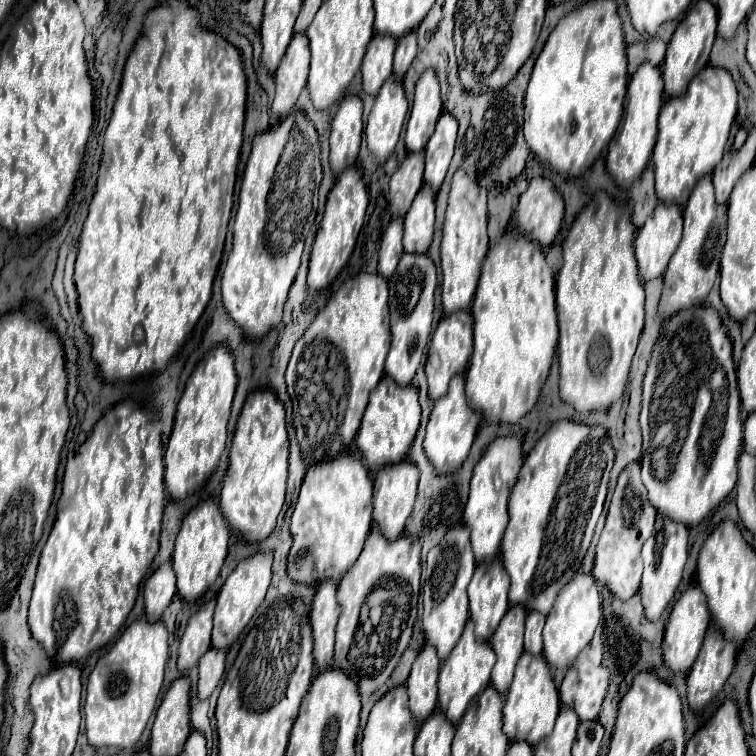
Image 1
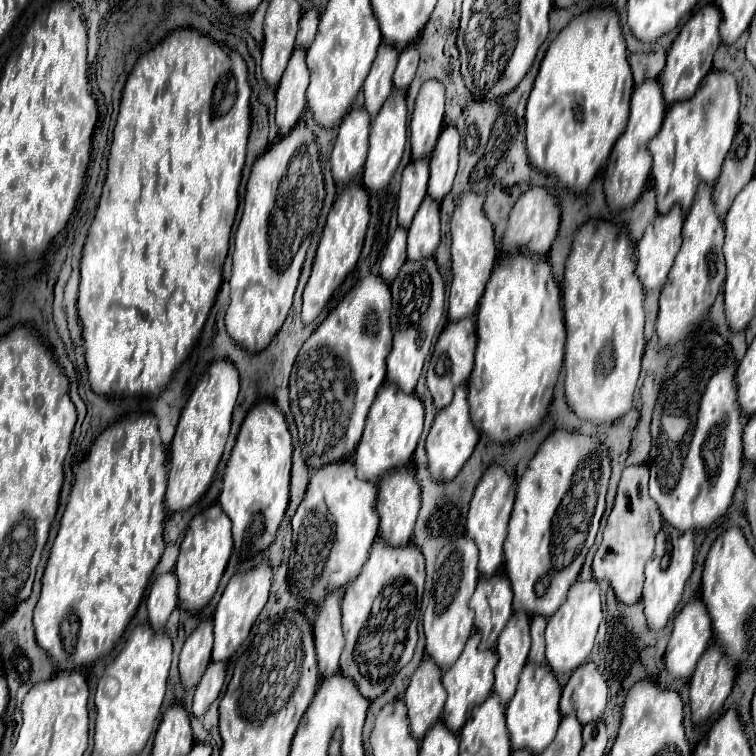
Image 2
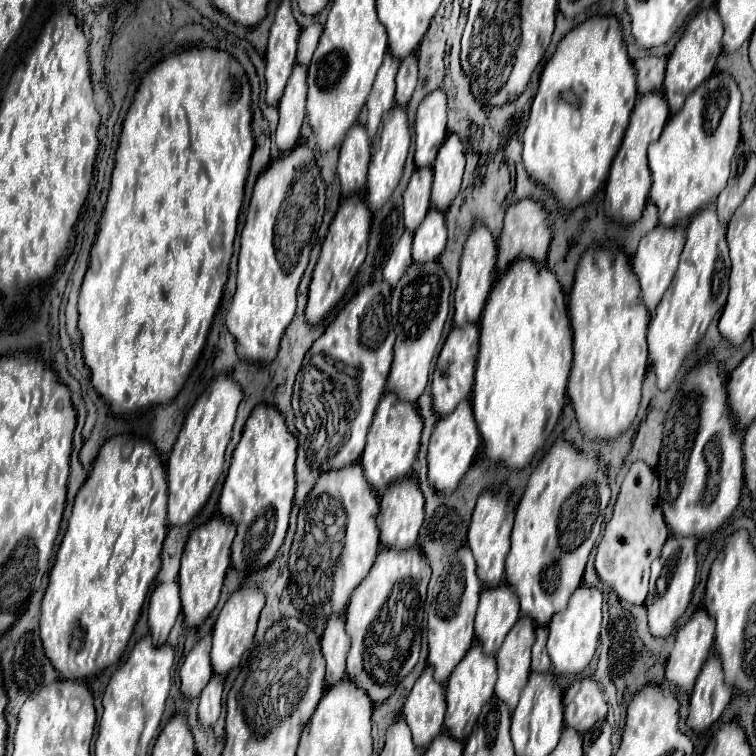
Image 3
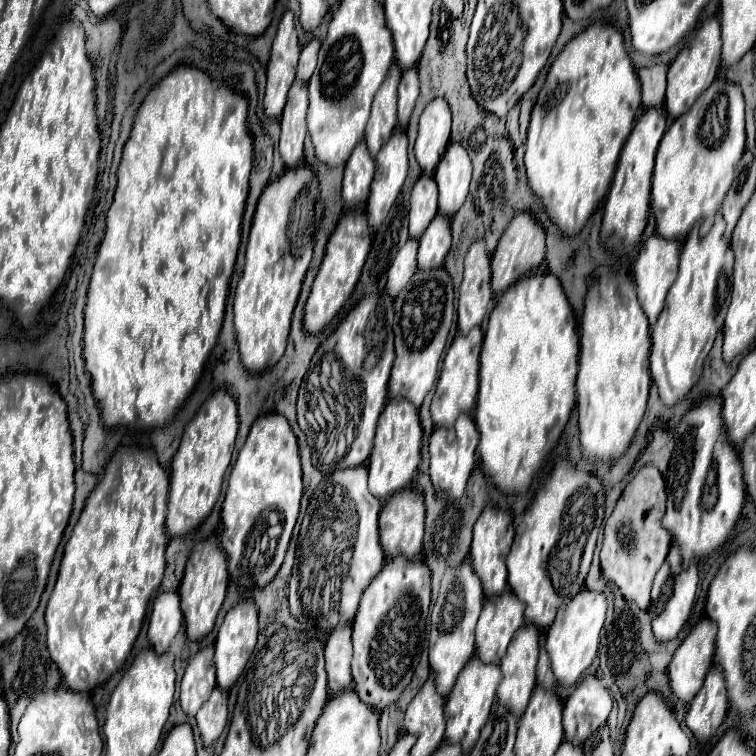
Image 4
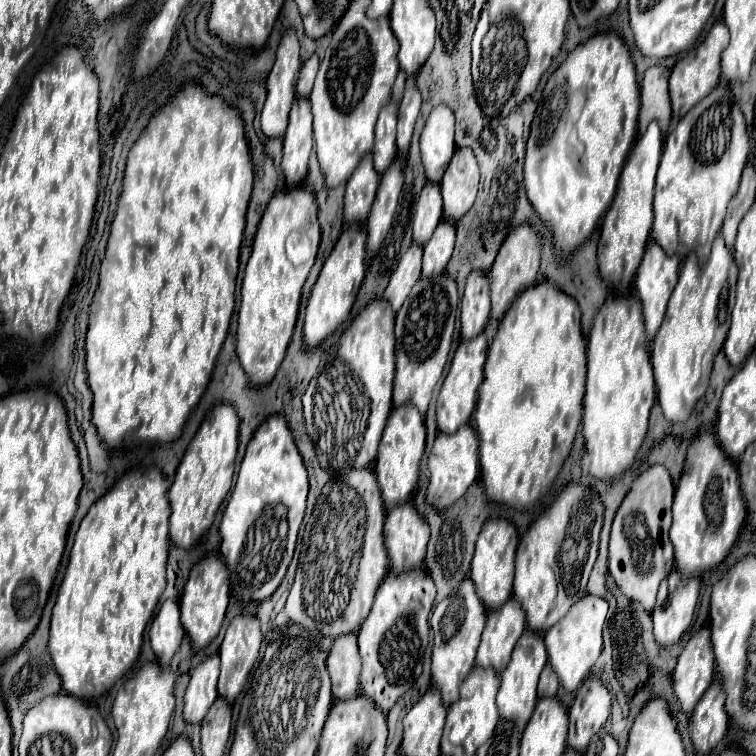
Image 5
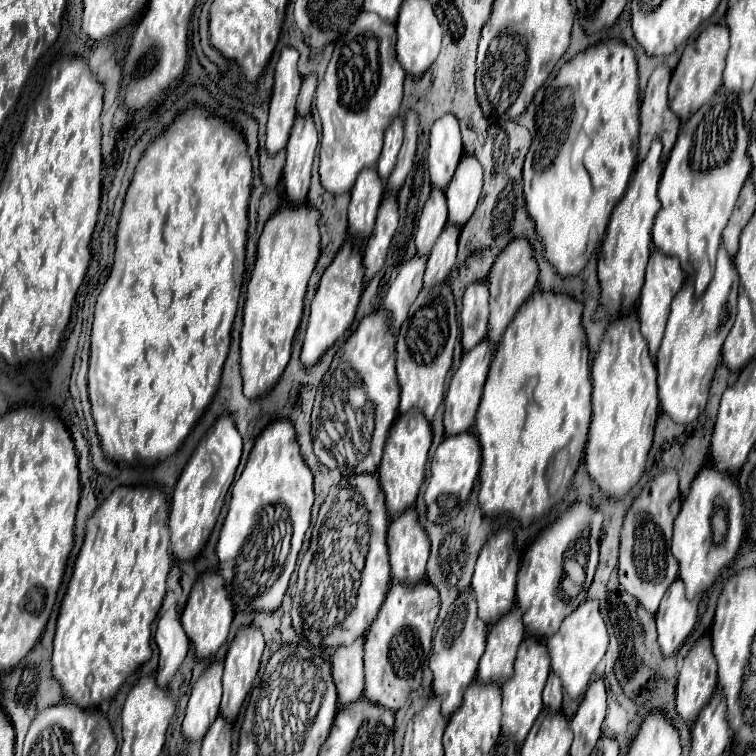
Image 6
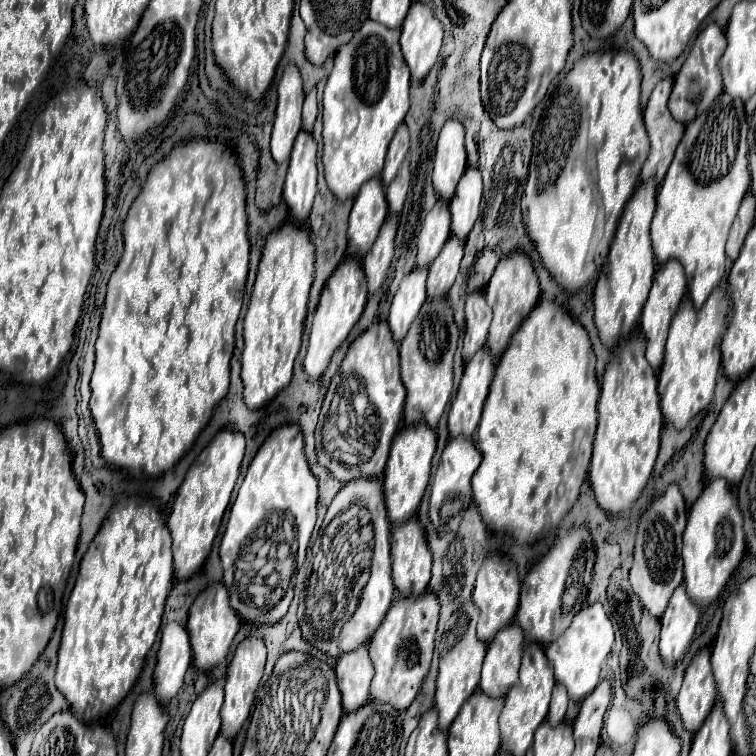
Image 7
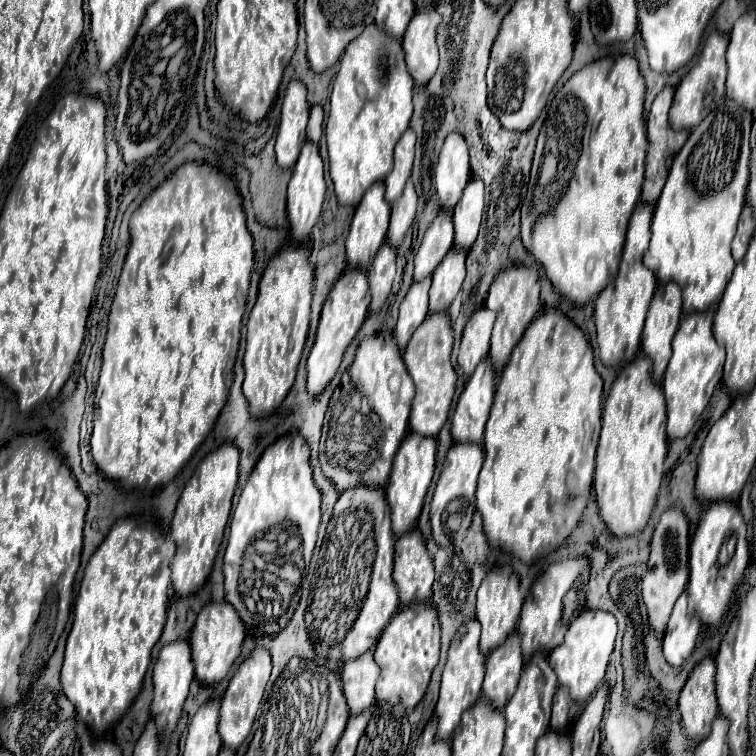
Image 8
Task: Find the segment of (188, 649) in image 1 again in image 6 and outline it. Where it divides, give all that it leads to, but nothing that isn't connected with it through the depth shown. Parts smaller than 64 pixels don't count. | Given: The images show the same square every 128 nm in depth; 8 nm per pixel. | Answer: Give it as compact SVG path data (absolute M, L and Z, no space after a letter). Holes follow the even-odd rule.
M212 662L192 686L192 694L186 706L182 732L186 740L202 740L212 720L218 716L222 696L222 664Z

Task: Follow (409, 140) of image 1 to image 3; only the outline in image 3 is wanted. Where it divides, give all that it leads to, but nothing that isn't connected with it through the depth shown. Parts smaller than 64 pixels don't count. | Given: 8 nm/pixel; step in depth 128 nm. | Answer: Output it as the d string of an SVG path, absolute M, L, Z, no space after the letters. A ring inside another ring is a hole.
M440 90L430 92L416 112L416 166L432 166L438 148L446 138L446 96Z

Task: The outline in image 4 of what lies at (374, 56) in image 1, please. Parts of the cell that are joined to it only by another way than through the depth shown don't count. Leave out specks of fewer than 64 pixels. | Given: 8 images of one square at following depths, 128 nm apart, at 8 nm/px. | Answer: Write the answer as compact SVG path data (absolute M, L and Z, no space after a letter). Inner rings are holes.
M392 64L384 84L378 88L374 96L370 120L366 126L366 144L372 156L378 154L380 146L396 128L396 88L400 82L400 74L402 70L396 64Z

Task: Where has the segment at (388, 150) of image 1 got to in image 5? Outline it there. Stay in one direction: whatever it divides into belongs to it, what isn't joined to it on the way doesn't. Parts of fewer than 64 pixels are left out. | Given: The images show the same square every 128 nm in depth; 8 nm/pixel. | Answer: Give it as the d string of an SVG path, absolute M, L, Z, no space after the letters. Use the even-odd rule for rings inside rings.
M396 154L394 162L386 168L386 172L380 178L380 188L376 192L376 204L372 204L372 212L368 216L368 252L374 254L382 240L386 238L392 218L398 206L398 198L402 192L404 184L404 168L406 168L406 158Z

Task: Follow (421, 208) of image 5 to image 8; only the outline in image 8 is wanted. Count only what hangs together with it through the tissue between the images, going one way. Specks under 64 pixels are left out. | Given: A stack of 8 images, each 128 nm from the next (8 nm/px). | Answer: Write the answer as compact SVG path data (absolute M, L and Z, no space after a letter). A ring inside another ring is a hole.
M440 210L438 216L428 226L422 244L414 258L414 280L422 280L430 276L436 266L442 262L446 252L452 248L454 242L454 226L452 214L448 210Z

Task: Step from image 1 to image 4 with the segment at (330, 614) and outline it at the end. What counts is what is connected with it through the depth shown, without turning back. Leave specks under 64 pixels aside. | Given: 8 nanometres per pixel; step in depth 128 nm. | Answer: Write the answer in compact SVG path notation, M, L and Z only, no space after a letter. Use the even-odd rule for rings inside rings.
M336 626L326 640L324 658L328 672L328 688L332 694L348 688L352 684L350 660L352 660L352 642L350 626Z

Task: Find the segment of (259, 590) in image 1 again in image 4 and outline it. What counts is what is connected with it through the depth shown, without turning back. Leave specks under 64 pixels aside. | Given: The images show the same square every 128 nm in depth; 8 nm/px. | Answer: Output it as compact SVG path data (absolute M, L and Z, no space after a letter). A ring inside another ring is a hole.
M242 600L238 602L236 606L232 606L226 616L224 616L224 622L218 630L218 636L216 636L216 654L214 654L214 664L216 664L216 676L218 676L218 686L220 688L230 688L236 678L242 674L246 662L250 660L252 656L252 650L256 646L256 638L258 638L258 608L254 604L254 600Z

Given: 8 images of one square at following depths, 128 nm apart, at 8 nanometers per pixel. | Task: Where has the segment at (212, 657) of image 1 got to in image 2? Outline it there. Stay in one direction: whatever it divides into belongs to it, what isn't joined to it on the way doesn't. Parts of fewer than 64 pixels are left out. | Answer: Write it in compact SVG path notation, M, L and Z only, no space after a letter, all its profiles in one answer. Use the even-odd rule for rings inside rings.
M212 660L212 664L208 664L204 676L200 678L200 684L196 686L194 706L192 706L194 716L204 716L208 706L218 698L222 686L224 686L224 678L226 678L226 664Z

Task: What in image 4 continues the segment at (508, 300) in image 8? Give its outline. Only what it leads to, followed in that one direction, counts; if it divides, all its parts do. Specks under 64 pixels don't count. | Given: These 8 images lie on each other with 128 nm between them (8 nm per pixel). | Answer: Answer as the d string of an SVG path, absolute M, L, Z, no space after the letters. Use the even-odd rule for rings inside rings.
M516 212L514 218L510 220L508 228L504 230L496 252L492 256L492 290L496 294L496 298L502 296L502 292L514 284L518 278L526 276L530 270L538 268L544 260L546 248L544 248L544 228L536 222L536 218L530 212Z

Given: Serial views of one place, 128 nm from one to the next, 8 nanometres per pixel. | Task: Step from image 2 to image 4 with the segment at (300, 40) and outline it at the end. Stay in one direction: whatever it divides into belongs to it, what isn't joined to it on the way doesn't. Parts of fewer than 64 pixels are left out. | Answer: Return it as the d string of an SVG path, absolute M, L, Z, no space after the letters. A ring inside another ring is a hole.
M312 38L300 52L300 60L298 60L298 72L296 72L296 80L300 82L308 82L314 68L316 68L316 56L318 56L318 48L320 48L320 40Z

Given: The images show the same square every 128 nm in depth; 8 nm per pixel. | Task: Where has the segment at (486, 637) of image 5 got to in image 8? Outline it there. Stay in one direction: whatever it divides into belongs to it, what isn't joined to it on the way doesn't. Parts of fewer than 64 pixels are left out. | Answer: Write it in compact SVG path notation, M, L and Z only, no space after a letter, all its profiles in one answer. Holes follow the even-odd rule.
M512 632L496 652L488 654L486 676L482 684L482 696L490 700L496 710L504 710L506 702L516 692L524 658L520 652L520 634Z

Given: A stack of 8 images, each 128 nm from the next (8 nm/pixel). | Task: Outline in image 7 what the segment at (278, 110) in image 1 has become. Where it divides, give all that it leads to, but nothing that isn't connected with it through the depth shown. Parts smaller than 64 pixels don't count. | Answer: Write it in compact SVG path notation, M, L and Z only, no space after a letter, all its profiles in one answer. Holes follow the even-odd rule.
M300 130L294 140L284 184L284 202L296 222L304 222L310 214L316 194L316 176L316 142L310 132Z

